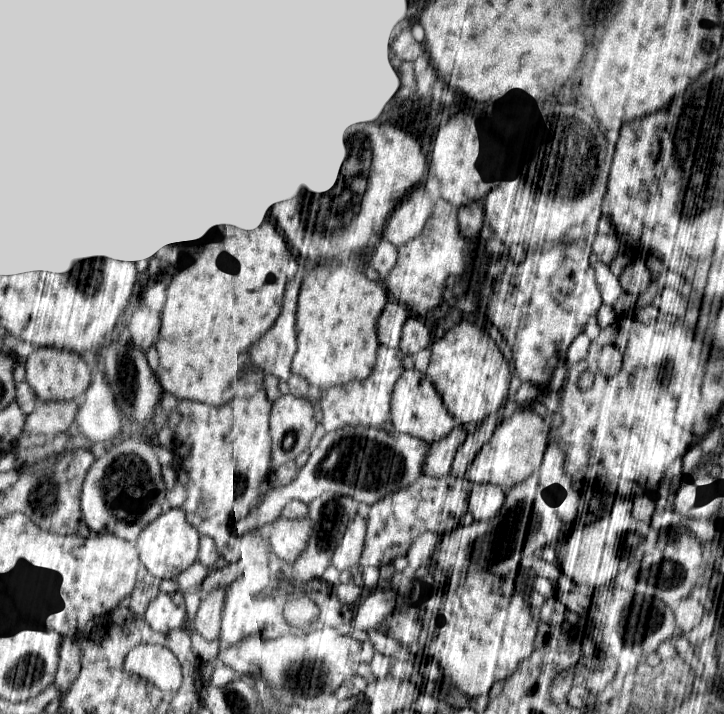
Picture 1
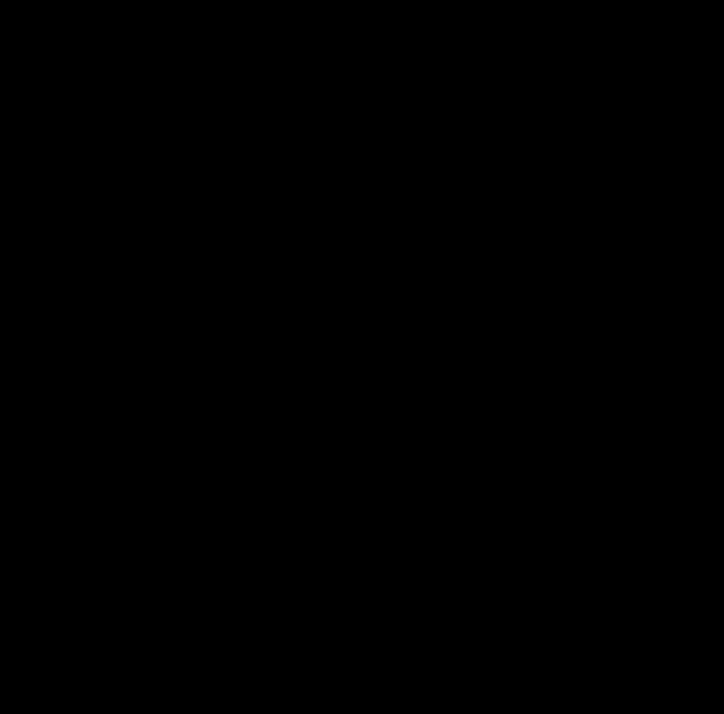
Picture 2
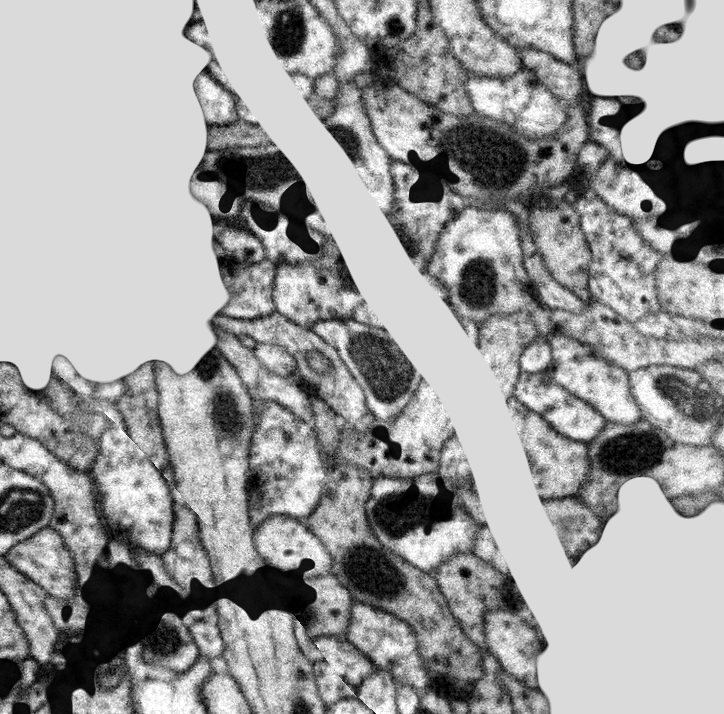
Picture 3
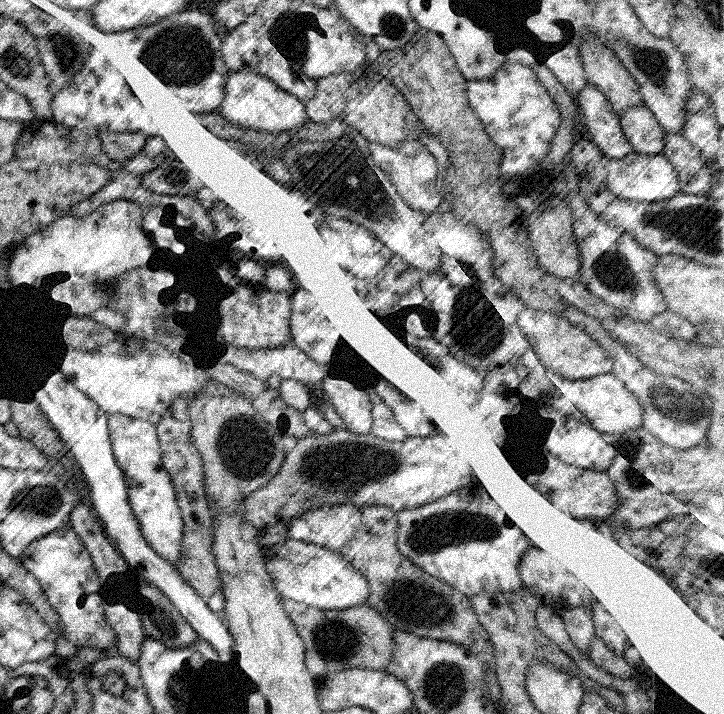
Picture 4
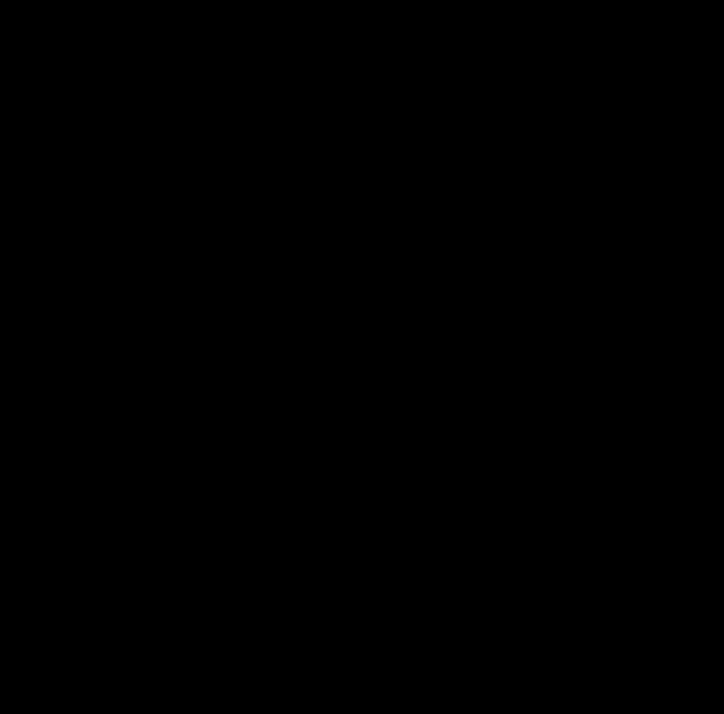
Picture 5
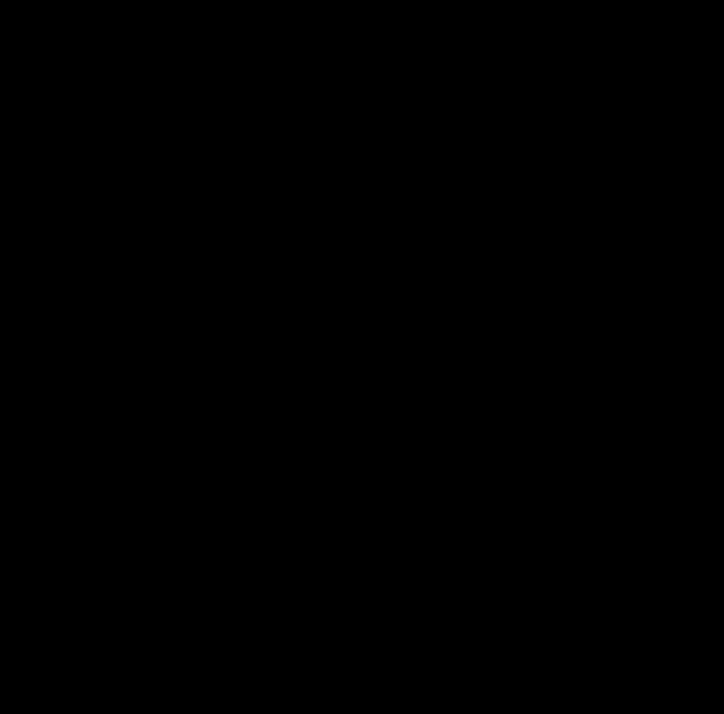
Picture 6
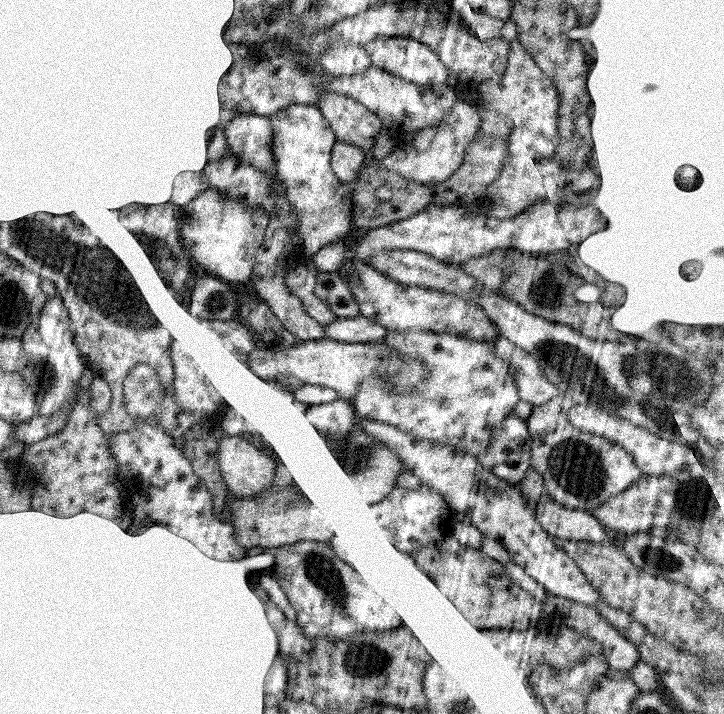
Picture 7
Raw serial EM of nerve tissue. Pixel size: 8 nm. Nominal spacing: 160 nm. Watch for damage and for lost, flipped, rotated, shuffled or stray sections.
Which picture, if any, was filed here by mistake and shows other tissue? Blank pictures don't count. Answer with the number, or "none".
1

